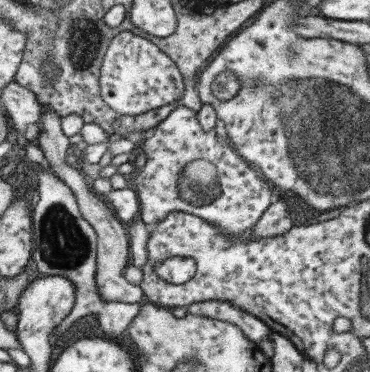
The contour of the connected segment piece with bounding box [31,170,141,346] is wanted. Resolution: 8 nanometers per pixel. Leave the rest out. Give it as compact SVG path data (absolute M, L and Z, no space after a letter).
M36 170L36 180L38 179L38 196L40 199L36 206L33 208L32 218L34 226L32 226L32 234L34 234L34 247L31 257L36 262L36 266L40 273L44 275L55 276L61 275L64 278L68 278L74 284L76 288L76 303L74 309L70 312L69 316L66 316L62 323L55 329L52 335L51 344L58 338L62 338L62 334L66 334L72 325L85 316L97 314L98 321L102 327L102 332L106 334L106 337L110 337L116 343L124 342L122 336L127 336L127 330L130 324L137 318L141 307L138 303L127 304L118 302L103 302L99 296L97 285L95 282L95 273L97 269L97 234L92 225L81 215L77 198L72 192L72 189L68 184L64 184L60 178L52 172Z

